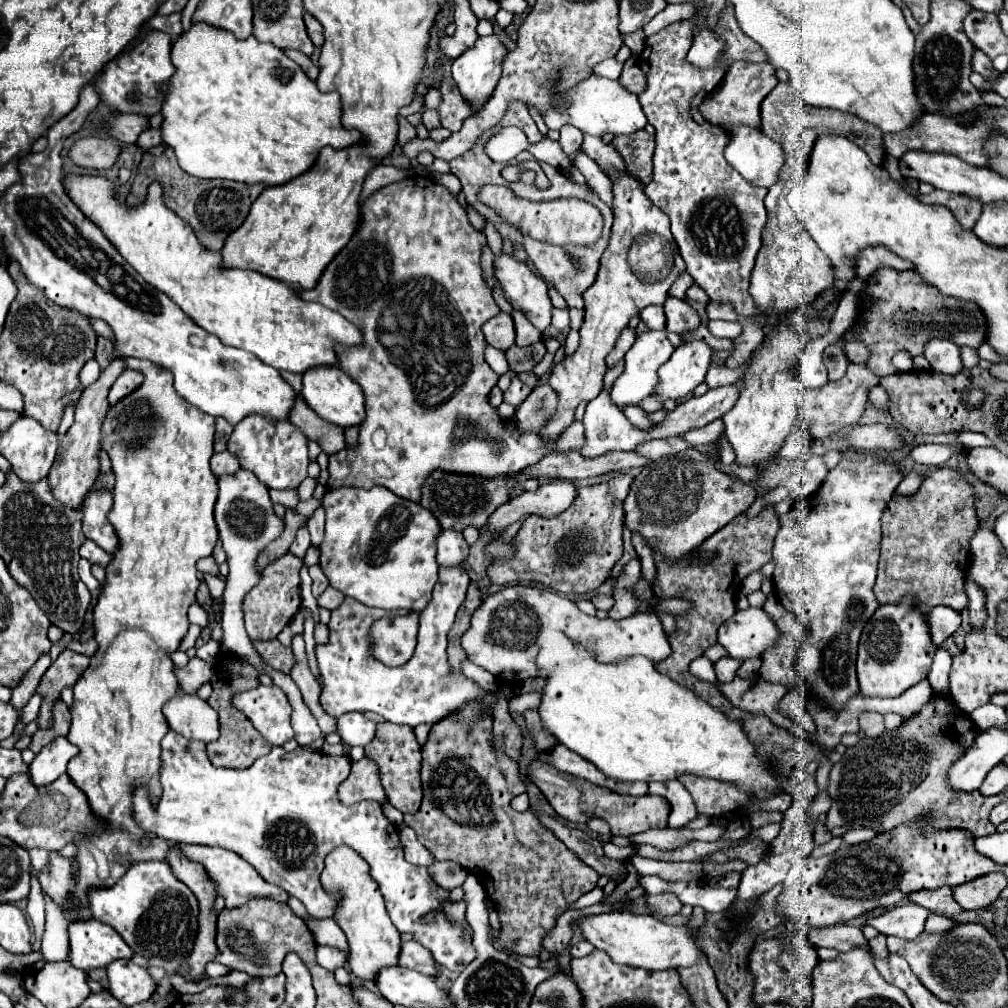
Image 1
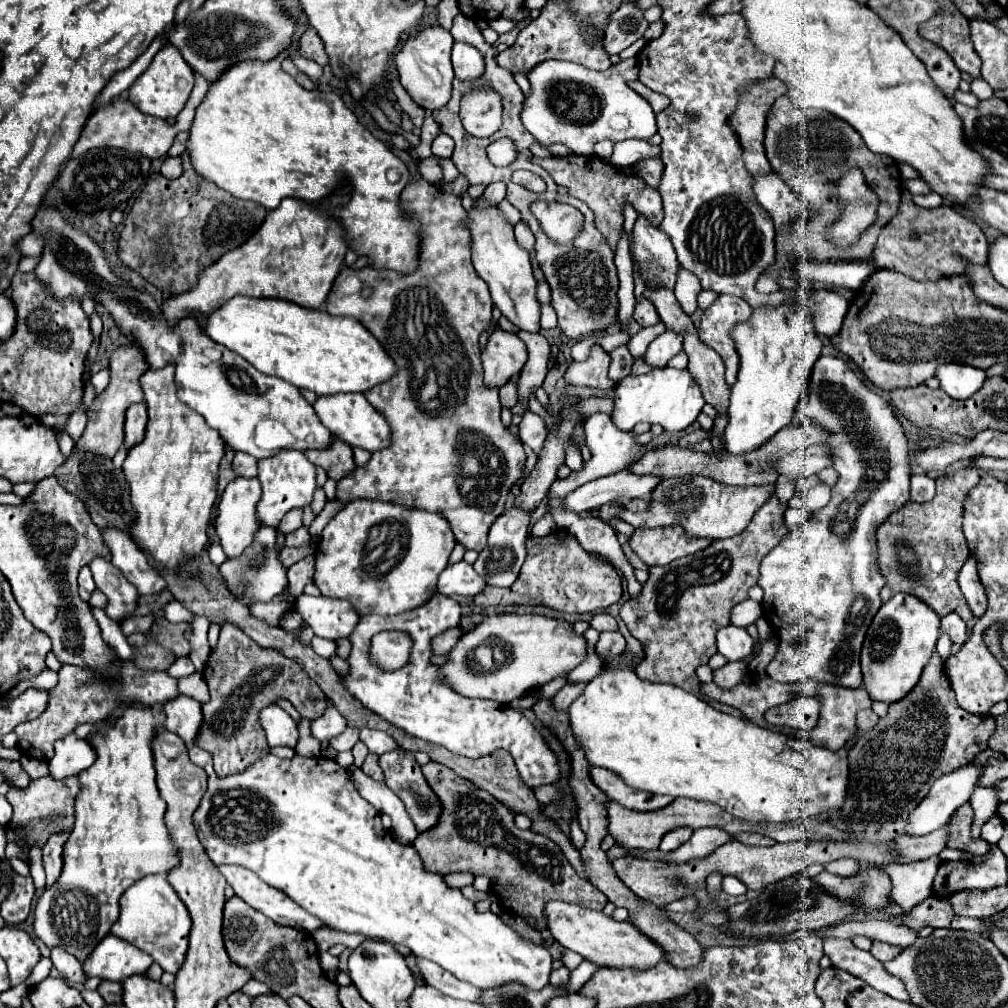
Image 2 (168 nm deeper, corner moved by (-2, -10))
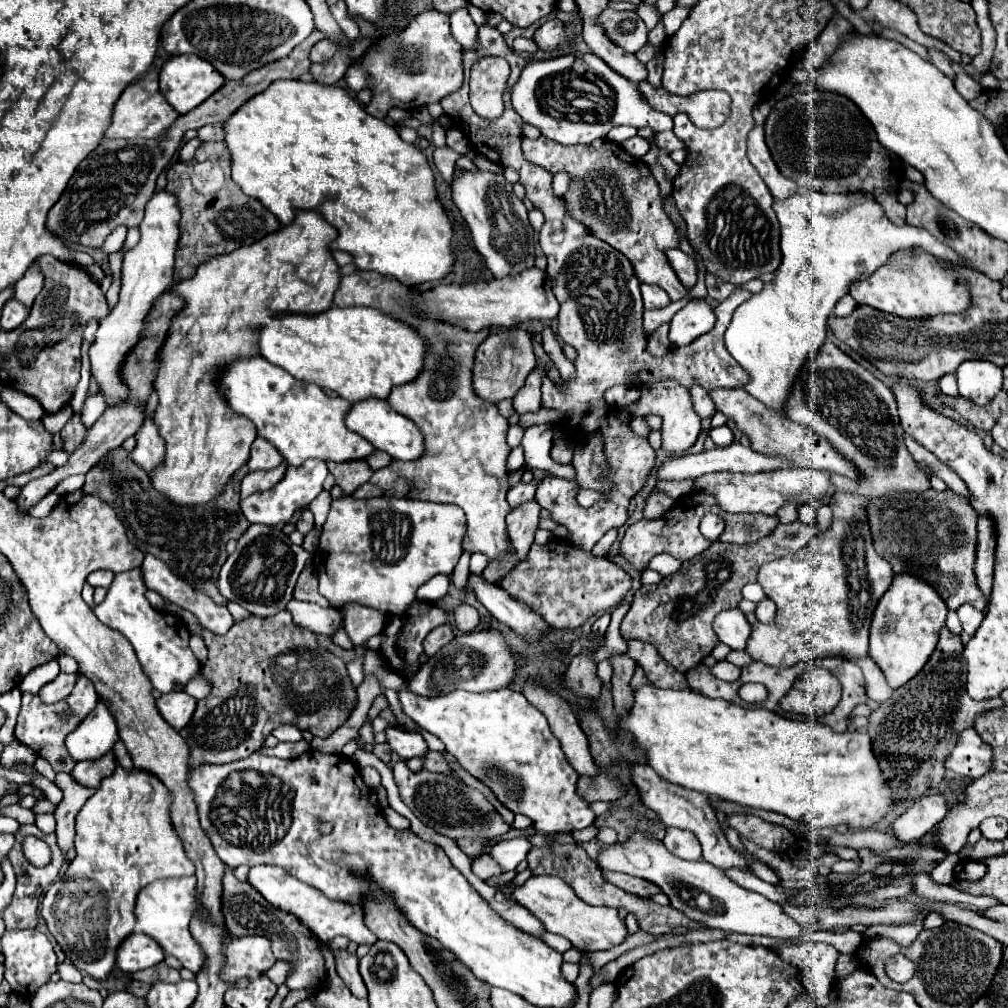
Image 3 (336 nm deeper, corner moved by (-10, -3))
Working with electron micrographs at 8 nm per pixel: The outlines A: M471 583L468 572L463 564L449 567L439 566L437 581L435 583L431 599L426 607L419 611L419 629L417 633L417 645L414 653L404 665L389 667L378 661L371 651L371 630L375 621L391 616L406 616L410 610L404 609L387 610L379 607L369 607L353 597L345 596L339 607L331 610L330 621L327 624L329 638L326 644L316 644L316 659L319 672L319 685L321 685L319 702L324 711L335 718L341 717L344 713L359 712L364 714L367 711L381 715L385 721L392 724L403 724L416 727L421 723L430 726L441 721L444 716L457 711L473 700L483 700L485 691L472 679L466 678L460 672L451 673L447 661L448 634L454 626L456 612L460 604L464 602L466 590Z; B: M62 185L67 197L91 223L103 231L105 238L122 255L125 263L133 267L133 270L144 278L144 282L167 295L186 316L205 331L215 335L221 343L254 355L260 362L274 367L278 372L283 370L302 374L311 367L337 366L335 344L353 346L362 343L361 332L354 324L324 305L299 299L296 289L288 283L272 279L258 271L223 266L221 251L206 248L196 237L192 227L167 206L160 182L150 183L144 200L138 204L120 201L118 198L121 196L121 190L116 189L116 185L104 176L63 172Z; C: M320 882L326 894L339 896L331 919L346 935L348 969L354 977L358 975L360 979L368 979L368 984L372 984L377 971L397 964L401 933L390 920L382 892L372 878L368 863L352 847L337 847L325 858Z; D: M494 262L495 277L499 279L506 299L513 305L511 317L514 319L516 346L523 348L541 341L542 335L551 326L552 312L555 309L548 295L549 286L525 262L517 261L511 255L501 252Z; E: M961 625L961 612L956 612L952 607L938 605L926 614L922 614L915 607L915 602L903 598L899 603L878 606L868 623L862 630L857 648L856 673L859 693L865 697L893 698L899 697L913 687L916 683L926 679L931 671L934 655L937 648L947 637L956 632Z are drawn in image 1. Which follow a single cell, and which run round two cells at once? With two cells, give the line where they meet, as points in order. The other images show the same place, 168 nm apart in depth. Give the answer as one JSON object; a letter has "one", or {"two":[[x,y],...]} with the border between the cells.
{"A":"one","B":"one","C":"one","D":{"two":[[513,309],[518,309],[542,334]]},"E":{"two":[[925,614],[924,622],[927,625],[930,639],[937,647]]}}

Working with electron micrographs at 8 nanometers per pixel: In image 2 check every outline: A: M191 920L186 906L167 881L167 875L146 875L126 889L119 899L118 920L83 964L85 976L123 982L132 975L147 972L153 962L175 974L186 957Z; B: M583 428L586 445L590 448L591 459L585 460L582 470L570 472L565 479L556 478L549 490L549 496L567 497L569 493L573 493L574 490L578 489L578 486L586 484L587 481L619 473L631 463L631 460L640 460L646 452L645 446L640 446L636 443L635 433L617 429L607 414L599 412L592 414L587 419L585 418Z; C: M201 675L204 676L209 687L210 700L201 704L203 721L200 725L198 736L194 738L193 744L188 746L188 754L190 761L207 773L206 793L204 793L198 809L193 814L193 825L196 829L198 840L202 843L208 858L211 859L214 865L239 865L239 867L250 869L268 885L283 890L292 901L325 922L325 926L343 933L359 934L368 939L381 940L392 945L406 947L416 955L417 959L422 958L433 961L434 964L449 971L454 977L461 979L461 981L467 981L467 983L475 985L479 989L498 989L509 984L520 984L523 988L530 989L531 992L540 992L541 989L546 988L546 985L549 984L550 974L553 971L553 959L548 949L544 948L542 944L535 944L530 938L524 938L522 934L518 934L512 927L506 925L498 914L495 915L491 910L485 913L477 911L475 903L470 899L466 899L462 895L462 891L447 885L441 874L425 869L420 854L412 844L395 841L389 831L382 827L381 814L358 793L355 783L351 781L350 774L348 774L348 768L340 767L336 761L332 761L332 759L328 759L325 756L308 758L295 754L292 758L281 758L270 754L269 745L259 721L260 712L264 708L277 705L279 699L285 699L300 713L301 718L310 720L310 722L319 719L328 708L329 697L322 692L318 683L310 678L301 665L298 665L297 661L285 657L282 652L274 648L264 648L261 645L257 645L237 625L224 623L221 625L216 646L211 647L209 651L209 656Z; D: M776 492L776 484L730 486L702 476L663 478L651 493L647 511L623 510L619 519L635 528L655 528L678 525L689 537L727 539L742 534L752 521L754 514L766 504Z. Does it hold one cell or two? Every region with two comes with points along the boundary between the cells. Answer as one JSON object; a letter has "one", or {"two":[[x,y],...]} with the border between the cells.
{"A":{"two":[[111,934],[115,934],[119,938],[141,948],[153,961]]},"B":"one","C":{"two":[[192,744],[203,748],[210,755],[212,767],[220,776],[241,771],[268,752]]},"D":"one"}

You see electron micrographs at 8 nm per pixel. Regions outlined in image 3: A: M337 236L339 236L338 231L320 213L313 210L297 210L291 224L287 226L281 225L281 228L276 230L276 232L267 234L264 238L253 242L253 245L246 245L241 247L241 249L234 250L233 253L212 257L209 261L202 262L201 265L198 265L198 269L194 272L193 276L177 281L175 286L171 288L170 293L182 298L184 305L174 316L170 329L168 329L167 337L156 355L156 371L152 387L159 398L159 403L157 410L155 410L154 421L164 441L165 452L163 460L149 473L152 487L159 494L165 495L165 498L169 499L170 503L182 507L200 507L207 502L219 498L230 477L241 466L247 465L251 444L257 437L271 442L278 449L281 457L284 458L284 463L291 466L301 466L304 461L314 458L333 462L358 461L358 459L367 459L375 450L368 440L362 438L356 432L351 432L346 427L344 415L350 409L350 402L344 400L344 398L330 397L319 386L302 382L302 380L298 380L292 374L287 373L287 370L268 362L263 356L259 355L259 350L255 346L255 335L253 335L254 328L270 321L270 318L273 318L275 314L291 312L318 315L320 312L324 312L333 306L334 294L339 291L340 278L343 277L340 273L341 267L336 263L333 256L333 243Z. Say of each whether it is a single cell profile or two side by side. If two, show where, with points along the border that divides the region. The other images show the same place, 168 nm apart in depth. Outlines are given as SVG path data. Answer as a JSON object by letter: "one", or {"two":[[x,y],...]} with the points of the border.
{"A":{"two":[[258,355],[240,355],[224,363],[214,379],[225,403],[253,423],[257,436]]}}

